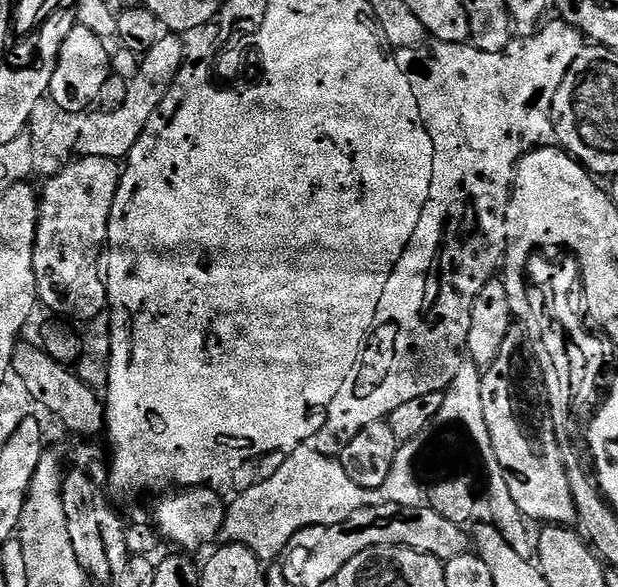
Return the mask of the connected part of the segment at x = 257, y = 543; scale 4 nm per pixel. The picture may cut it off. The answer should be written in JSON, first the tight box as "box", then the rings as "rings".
{"box":[221,445,364,560],"rings":[[[313,445],[298,446],[289,451],[281,459],[278,471],[271,478],[250,486],[234,503],[229,503],[226,511],[226,519],[222,525],[221,537],[227,543],[239,542],[247,546],[254,554],[262,560],[273,560],[286,549],[297,534],[309,526],[338,526],[341,522],[347,522],[356,511],[363,509],[364,492],[360,484],[356,484],[344,472],[341,461],[337,457],[322,454]]]}

